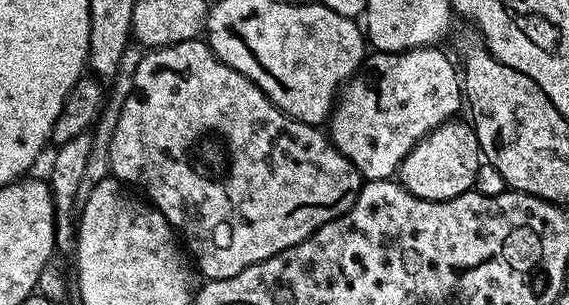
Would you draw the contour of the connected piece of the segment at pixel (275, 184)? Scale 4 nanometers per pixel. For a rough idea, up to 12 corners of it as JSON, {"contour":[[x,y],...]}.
{"contour":[[200,38],[142,54],[112,178],[206,280],[363,182]]}

